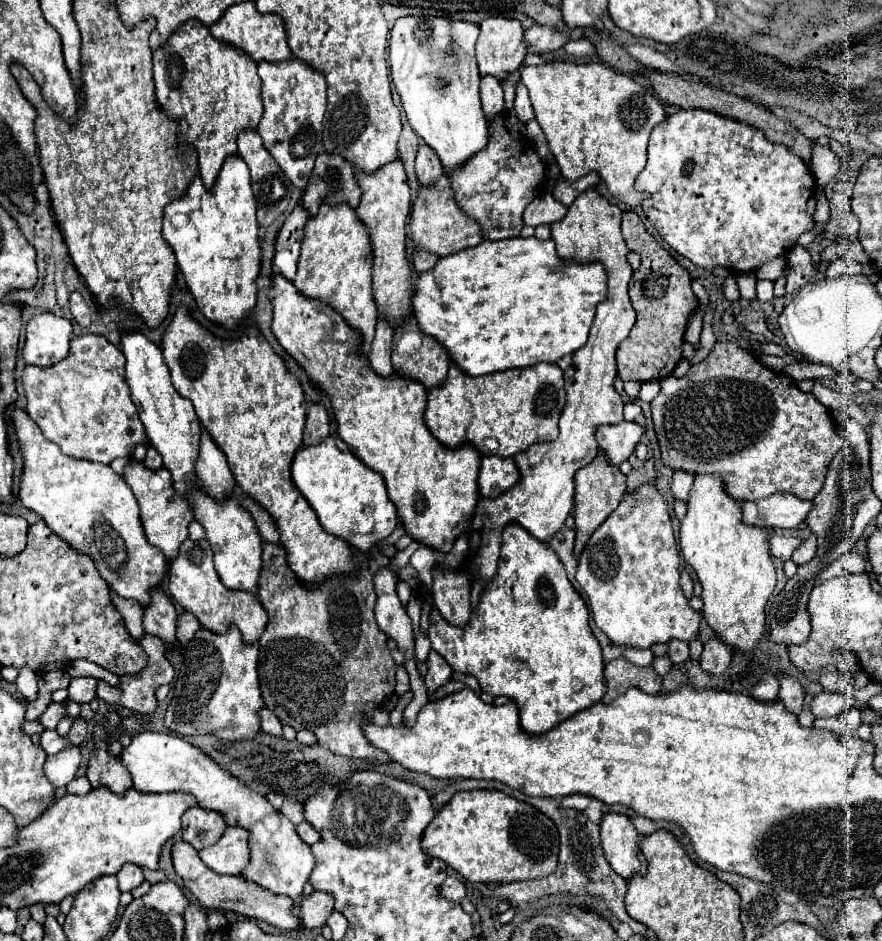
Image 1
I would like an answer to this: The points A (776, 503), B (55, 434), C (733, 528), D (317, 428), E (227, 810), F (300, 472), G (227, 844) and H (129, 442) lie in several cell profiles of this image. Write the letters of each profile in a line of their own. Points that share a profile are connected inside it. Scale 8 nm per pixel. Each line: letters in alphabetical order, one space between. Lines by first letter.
A
B H
C
D
E
F
G

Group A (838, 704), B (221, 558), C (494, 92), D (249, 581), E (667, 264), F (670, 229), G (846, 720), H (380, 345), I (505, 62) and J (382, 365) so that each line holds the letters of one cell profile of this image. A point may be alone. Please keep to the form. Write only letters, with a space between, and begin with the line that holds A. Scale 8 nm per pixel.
A
B D
C
E
F
G
H J
I

